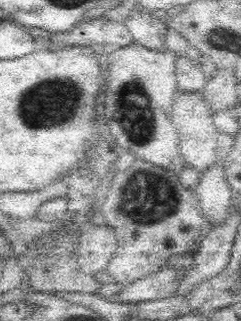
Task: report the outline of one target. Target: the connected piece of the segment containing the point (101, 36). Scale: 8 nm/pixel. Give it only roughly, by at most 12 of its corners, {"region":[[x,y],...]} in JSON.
{"region":[[103,17],[83,21],[48,38],[55,50],[83,45],[132,45],[129,29]]}

